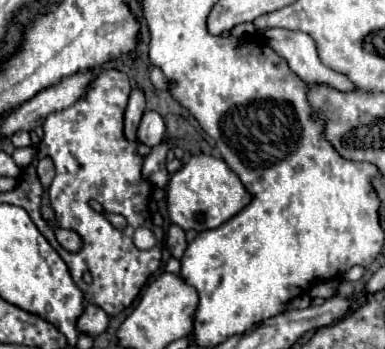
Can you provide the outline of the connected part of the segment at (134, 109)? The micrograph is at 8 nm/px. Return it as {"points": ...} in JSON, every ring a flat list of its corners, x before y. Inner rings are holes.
{"points":[[134,88,130,94,130,100,128,100,126,114,124,114,124,134,128,140,136,138,136,130,138,130,138,124,142,120,144,106,146,106,146,98,144,98,142,90]]}

